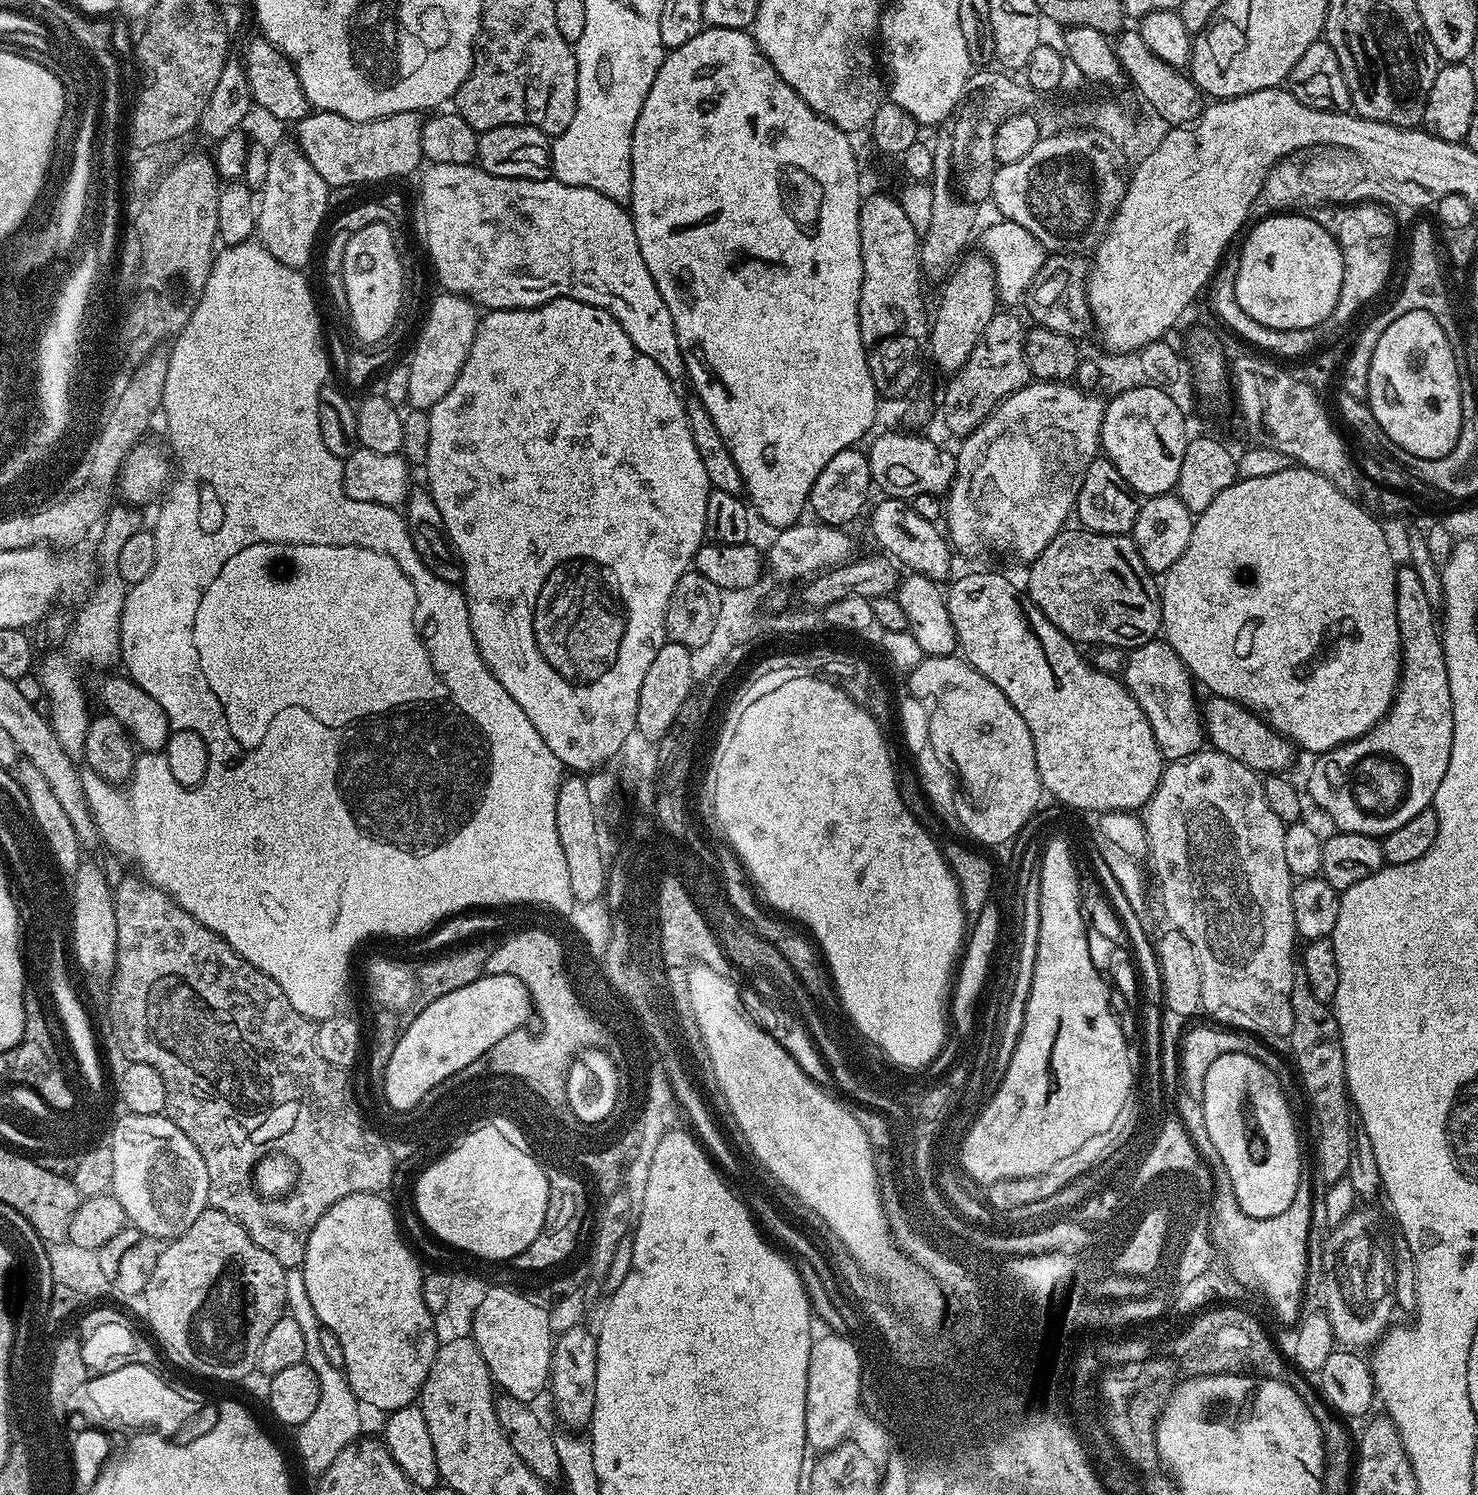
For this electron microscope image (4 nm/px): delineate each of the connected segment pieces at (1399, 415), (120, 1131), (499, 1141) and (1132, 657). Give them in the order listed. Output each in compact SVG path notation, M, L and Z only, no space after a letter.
M1411 310L1391 322L1374 347L1369 364L1366 401L1380 429L1395 444L1402 446L1402 450L1427 460L1442 458L1454 450L1458 430L1462 430L1462 398L1458 390L1460 374L1456 368L1454 350L1434 320L1434 315L1426 310Z
M127 1114L115 1132L114 1178L110 1192L118 1198L127 1223L161 1242L181 1236L208 1207L210 1174L206 1174L206 1162L202 1162L198 1146L164 1114Z
M480 1131L476 1132L475 1136L468 1137L452 1156L448 1156L447 1160L442 1160L431 1172L420 1181L420 1188L414 1193L416 1199L416 1212L420 1215L419 1223L431 1229L436 1229L440 1236L447 1237L447 1240L452 1241L453 1244L464 1245L464 1248L471 1248L473 1252L483 1253L484 1256L502 1257L510 1256L513 1252L519 1252L530 1246L534 1238L539 1236L543 1231L543 1222L546 1218L547 1210L547 1180L545 1174L542 1172L539 1163L534 1160L529 1154L525 1152L518 1152L516 1148L508 1144L500 1133L496 1131Z
M1149 642L1131 649L1122 664L1122 679L1134 702L1142 706L1142 714L1146 714L1150 730L1154 730L1154 742L1158 742L1165 761L1181 760L1205 747L1204 724L1192 693L1194 677L1168 643Z

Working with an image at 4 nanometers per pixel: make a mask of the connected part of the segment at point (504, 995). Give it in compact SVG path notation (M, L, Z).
M479 976L470 982L470 986L455 988L450 994L438 998L438 1002L430 1002L430 1006L426 1006L426 1010L422 1010L422 1014L410 1022L402 1038L398 1038L394 1054L390 1054L390 1062L382 1073L383 1103L389 1109L400 1111L418 1106L418 1102L426 1097L426 1090L438 1086L444 1079L450 1078L450 1074L458 1074L458 1070L480 1058L508 1032L525 1027L529 1023L528 1015L532 1016L533 1012L532 996L526 986L522 986L522 982L513 976Z

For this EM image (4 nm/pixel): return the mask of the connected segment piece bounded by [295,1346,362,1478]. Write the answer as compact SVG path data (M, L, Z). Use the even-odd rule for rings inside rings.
M313 1346L310 1354L306 1357L306 1363L318 1374L318 1403L316 1409L310 1413L310 1418L302 1422L295 1429L296 1452L300 1455L300 1464L312 1475L312 1478L319 1478L324 1471L361 1435L360 1432L360 1411L362 1405L356 1399L354 1390L350 1386L343 1368L330 1366L326 1362L322 1350Z

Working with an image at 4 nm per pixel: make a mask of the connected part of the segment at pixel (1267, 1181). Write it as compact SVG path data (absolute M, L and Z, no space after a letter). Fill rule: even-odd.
M1222 1054L1206 1070L1204 1121L1210 1139L1226 1166L1238 1206L1250 1218L1282 1214L1298 1194L1300 1136L1292 1117L1289 1097L1280 1087L1279 1075L1246 1054Z

